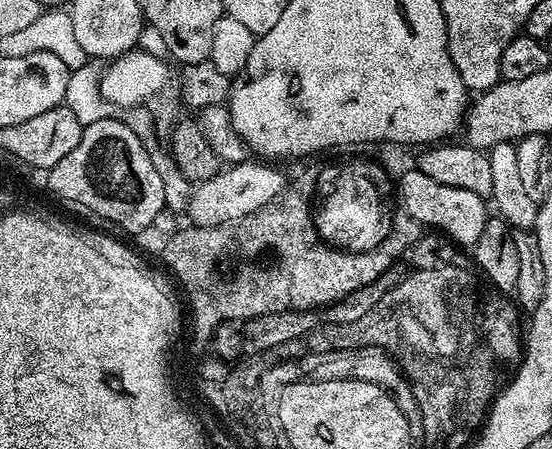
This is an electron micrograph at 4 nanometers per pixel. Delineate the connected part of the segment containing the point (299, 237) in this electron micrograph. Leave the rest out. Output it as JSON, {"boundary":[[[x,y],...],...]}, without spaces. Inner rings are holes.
{"boundary":[[[304,169],[296,178],[285,184],[284,190],[266,207],[258,207],[258,211],[250,211],[237,221],[227,221],[221,225],[192,225],[188,230],[180,229],[168,237],[164,245],[164,261],[173,269],[175,280],[183,285],[186,297],[195,302],[196,322],[192,325],[192,333],[198,335],[199,341],[211,341],[212,333],[224,321],[248,321],[254,315],[270,315],[270,311],[290,311],[291,309],[321,310],[333,301],[340,301],[350,291],[358,291],[358,287],[366,287],[366,283],[374,283],[382,271],[397,264],[408,250],[417,244],[422,233],[418,219],[400,211],[392,218],[389,233],[379,246],[360,252],[349,252],[347,249],[335,248],[320,237],[313,221],[313,198],[316,191],[317,170]],[[231,245],[236,248],[236,257],[231,261]]]}

